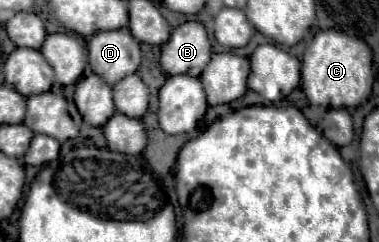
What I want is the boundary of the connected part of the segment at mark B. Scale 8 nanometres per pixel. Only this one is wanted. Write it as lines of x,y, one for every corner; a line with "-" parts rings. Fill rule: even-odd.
187,21
173,29
171,39
161,45
161,65
167,75
199,77
211,59
211,43
199,21

